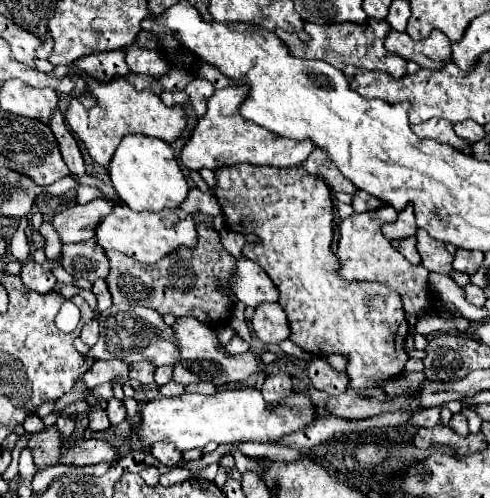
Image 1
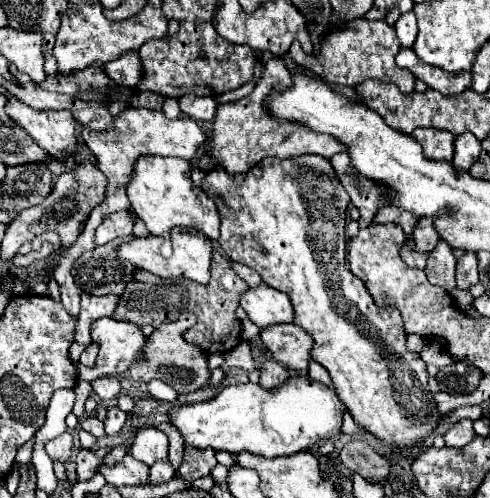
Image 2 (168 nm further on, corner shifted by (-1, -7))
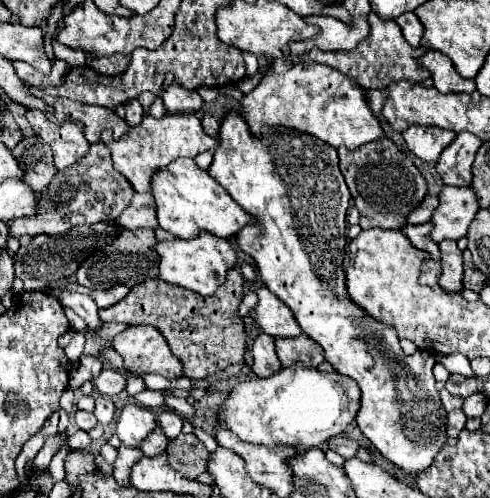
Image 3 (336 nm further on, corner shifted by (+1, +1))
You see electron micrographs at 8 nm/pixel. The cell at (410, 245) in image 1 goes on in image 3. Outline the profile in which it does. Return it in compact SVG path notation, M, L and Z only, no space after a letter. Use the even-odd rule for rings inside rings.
M426 222L426 224L420 224L420 226L406 226L406 228L404 228L404 234L406 234L408 240L412 242L412 246L416 246L416 248L420 248L420 250L426 250L434 260L438 260L438 258L440 258L438 244L428 238L430 230L432 230L432 224Z

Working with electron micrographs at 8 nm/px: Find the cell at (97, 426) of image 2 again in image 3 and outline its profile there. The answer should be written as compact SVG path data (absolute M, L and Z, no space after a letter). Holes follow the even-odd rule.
M76 410L76 426L80 430L92 430L98 424L98 420L94 420L92 412L84 412L84 410Z

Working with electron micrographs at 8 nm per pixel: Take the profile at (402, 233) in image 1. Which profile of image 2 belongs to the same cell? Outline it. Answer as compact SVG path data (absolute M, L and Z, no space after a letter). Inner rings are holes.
M444 208L444 210L440 210L436 216L422 218L422 220L418 222L418 226L416 226L414 234L412 234L414 240L416 240L416 250L418 250L418 252L430 252L430 250L436 248L440 236L438 236L438 232L434 230L434 220L440 218L440 216L444 216L446 212L448 212L448 210Z

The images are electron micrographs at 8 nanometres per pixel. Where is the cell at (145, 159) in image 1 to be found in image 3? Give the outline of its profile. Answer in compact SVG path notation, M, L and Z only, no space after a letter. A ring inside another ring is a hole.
M192 158L172 160L168 168L154 172L150 194L156 202L158 224L176 238L194 238L200 230L220 238L234 238L242 226L254 222L254 218L244 212L206 170L200 170Z

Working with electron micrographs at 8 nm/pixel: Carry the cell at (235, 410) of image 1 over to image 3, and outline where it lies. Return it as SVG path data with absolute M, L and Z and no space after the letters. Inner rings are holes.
M304 364L282 368L270 378L240 382L220 404L216 422L238 434L248 444L266 448L294 446L316 448L344 432L360 408L360 388L338 372L320 372Z

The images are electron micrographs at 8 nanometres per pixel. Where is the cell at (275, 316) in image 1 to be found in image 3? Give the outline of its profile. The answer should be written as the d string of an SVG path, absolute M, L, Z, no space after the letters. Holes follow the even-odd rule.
M300 334L294 338L276 336L274 342L276 342L276 354L282 366L292 366L296 362L304 362L306 366L318 366L324 362L322 348L306 334Z

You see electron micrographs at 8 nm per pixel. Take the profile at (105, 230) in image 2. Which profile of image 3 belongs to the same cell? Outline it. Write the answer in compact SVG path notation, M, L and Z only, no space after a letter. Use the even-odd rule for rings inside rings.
M136 194L134 200L128 204L126 212L122 212L122 216L112 220L114 224L118 224L118 228L156 228L156 206L150 194Z

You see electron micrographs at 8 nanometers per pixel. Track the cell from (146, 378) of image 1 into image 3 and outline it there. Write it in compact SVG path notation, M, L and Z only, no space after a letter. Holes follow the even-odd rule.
M130 326L126 332L112 338L114 350L124 358L130 374L160 374L168 380L184 376L184 362L176 358L166 338L154 326Z

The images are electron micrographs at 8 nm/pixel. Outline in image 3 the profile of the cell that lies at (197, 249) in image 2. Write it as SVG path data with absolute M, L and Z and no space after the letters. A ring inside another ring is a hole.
M200 232L194 240L164 240L154 246L160 256L160 278L184 288L190 288L202 296L214 294L214 290L224 282L226 270L236 264L236 250L228 240Z

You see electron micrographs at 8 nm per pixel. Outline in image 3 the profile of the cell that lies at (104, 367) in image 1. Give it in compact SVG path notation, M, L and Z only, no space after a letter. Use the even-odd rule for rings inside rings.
M104 368L100 372L100 376L94 378L94 386L102 396L116 396L116 394L120 394L124 390L126 378L120 372L112 370L112 368L108 368L108 370Z

